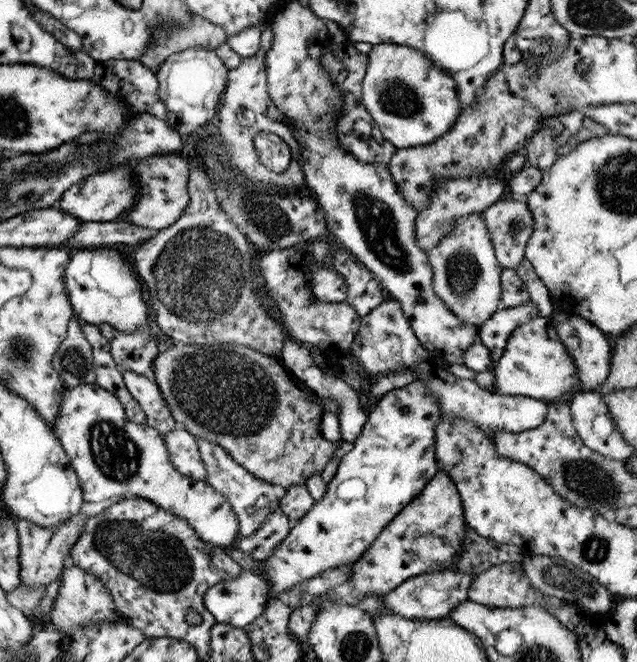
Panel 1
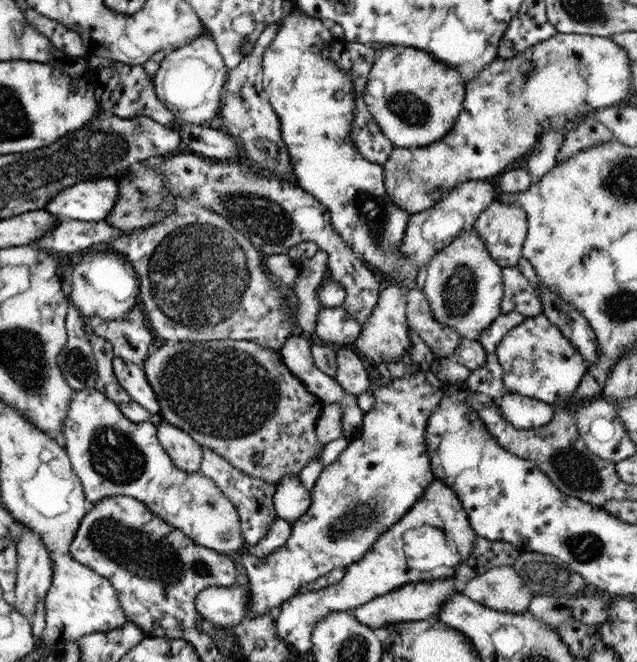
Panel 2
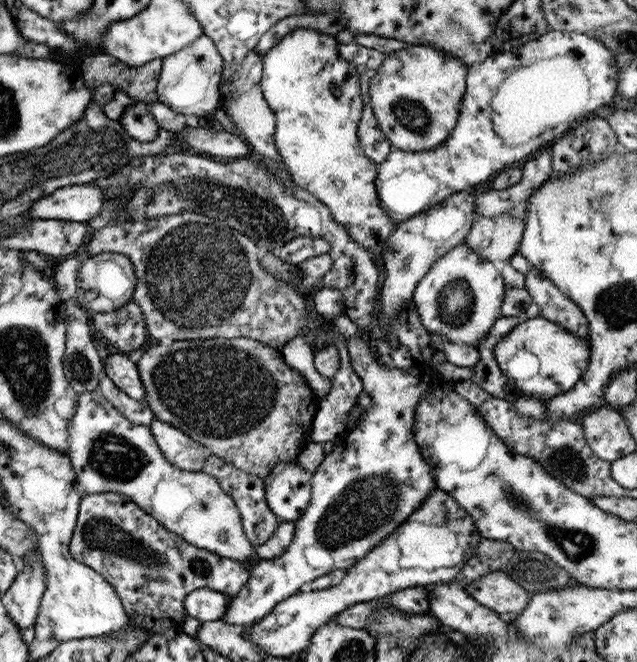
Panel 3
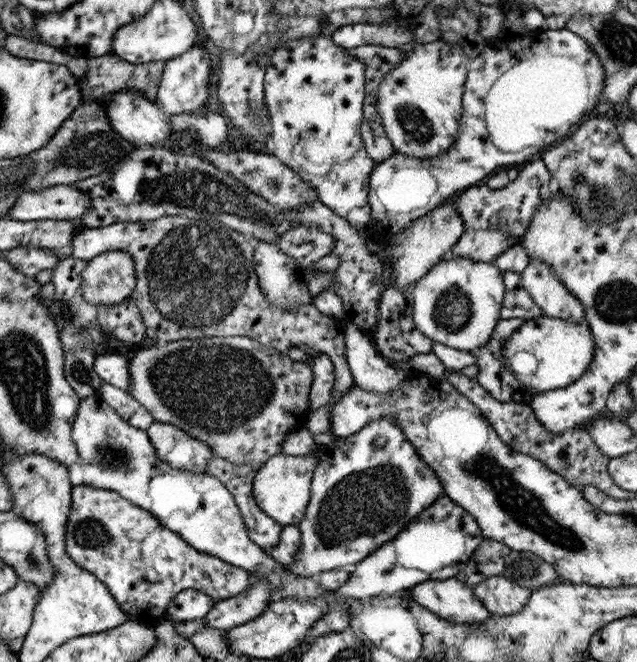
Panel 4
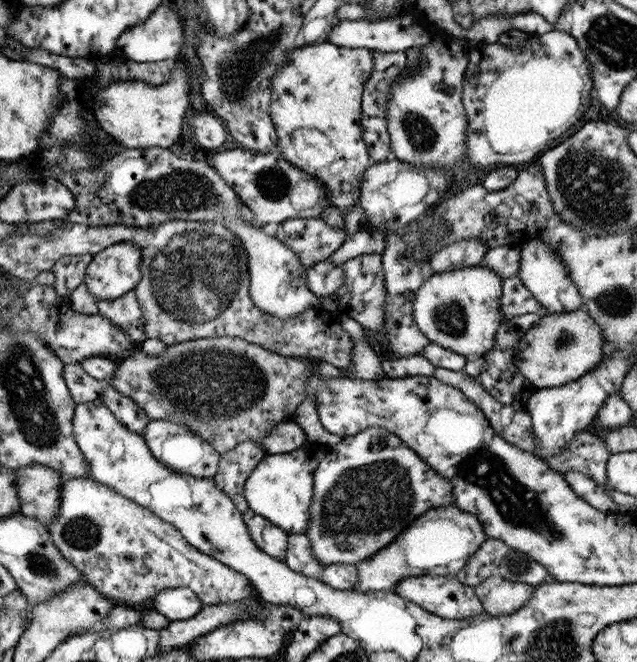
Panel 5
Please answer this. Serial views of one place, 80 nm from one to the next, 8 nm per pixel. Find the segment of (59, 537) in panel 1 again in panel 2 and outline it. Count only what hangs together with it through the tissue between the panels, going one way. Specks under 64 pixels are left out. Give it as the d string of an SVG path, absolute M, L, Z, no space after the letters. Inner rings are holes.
M22 526L24 530L20 534L20 539L16 545L16 579L13 590L13 608L31 621L35 614L37 602L43 598L47 589L51 586L51 561L45 545L42 543L40 536L31 529Z

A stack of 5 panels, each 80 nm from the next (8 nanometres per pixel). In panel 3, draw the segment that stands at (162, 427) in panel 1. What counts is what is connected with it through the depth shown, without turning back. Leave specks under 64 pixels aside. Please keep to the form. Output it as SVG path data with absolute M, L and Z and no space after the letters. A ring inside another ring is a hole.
M121 353L108 355L102 363L102 372L111 379L111 382L122 390L129 398L144 402L144 390L134 357Z

